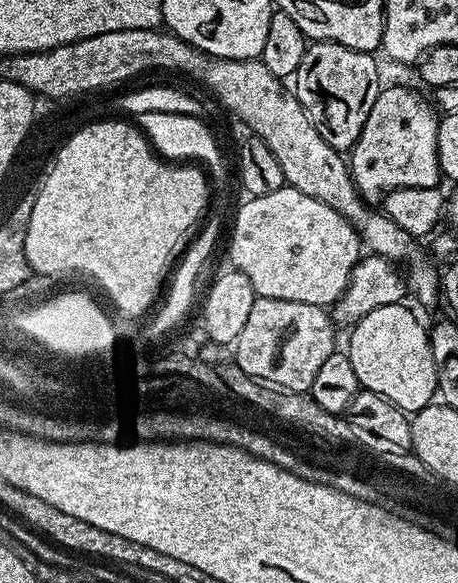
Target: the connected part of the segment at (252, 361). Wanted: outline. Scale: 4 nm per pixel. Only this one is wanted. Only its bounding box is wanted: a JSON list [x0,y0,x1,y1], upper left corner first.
[233,296,336,393]

